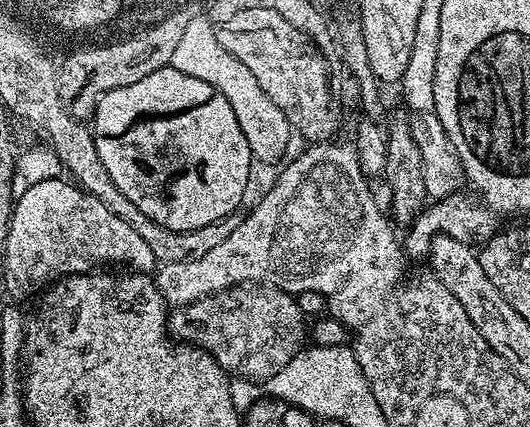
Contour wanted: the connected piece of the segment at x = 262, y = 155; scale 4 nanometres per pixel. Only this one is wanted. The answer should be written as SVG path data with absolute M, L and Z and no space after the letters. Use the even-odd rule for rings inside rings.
M202 18L198 23L192 23L183 38L179 38L179 46L175 46L175 54L171 65L183 74L191 74L191 78L199 78L227 98L235 110L235 118L239 118L239 130L243 130L243 138L247 138L247 146L251 150L254 161L273 164L289 148L291 129L283 110L263 94L263 86L255 82L255 74L235 58L223 46L219 46L217 34L213 31L212 23Z

